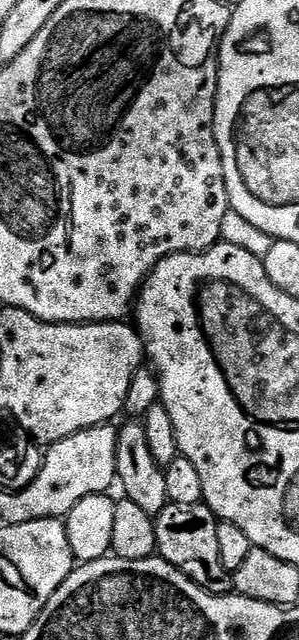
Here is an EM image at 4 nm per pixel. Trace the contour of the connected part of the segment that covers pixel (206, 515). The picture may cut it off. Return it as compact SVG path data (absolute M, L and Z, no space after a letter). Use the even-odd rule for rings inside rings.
M203 502L197 504L168 504L163 511L154 515L155 544L158 557L163 558L173 568L177 568L186 578L193 580L210 594L230 594L233 590L233 574L221 564L221 552L217 548L217 528L220 519Z

